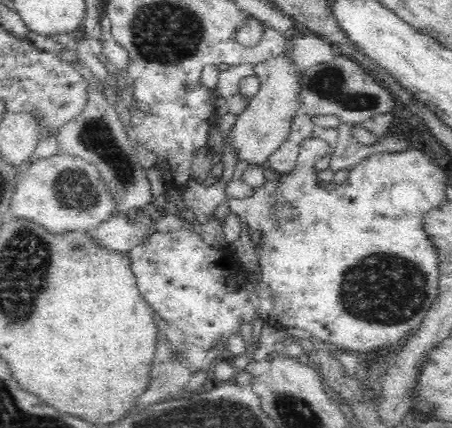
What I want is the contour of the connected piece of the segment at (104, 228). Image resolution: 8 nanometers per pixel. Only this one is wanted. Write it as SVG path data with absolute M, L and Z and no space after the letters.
M144 209L133 219L126 215L112 215L94 228L90 235L103 248L128 254L156 231L157 221L152 221L152 217Z

